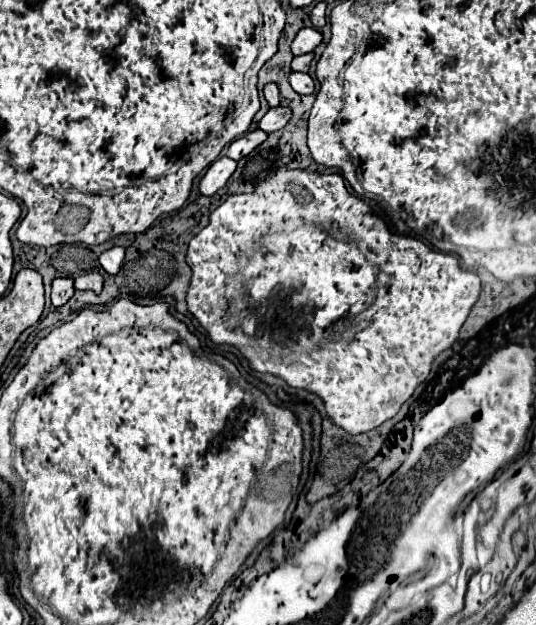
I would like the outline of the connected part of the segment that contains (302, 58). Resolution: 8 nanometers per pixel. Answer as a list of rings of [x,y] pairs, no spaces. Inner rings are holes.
[[[307,53],[307,55],[299,55],[291,61],[291,71],[301,71],[301,73],[307,73],[309,71],[309,63],[313,59],[313,53]]]

